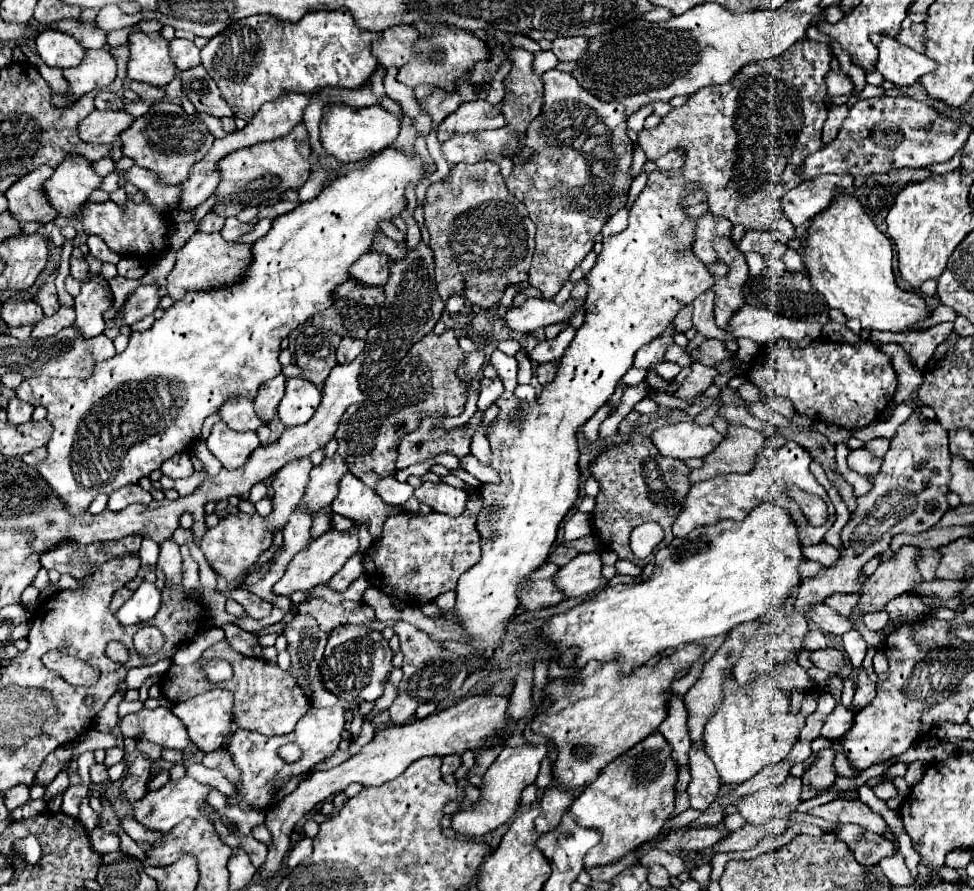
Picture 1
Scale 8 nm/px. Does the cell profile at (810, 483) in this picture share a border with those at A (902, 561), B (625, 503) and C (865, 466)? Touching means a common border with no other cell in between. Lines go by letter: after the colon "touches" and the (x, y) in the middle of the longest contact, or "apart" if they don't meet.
A: apart
B: touches (681, 511)
C: apart

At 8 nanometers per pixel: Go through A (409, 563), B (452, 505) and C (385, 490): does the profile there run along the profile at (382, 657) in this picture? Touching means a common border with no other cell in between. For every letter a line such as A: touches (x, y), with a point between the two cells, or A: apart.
A: apart
B: apart
C: apart

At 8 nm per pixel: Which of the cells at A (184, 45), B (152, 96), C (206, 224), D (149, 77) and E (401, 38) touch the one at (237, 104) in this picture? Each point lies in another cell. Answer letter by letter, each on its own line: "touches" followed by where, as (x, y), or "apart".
A: touches (200, 57)
B: apart
C: apart
D: apart
E: touches (371, 49)

